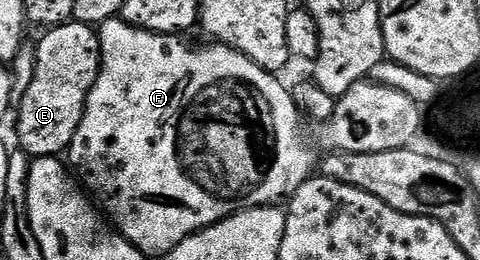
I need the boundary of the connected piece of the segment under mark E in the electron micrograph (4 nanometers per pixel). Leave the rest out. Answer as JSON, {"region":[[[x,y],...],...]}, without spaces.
{"region":[[[65,21],[45,31],[48,32],[41,37],[40,43],[35,44],[34,81],[30,81],[30,89],[26,89],[24,96],[18,100],[16,135],[20,138],[19,146],[29,156],[60,157],[63,151],[65,154],[71,148],[74,133],[78,133],[78,125],[84,116],[88,94],[100,72],[100,37],[97,28],[75,21]]]}

